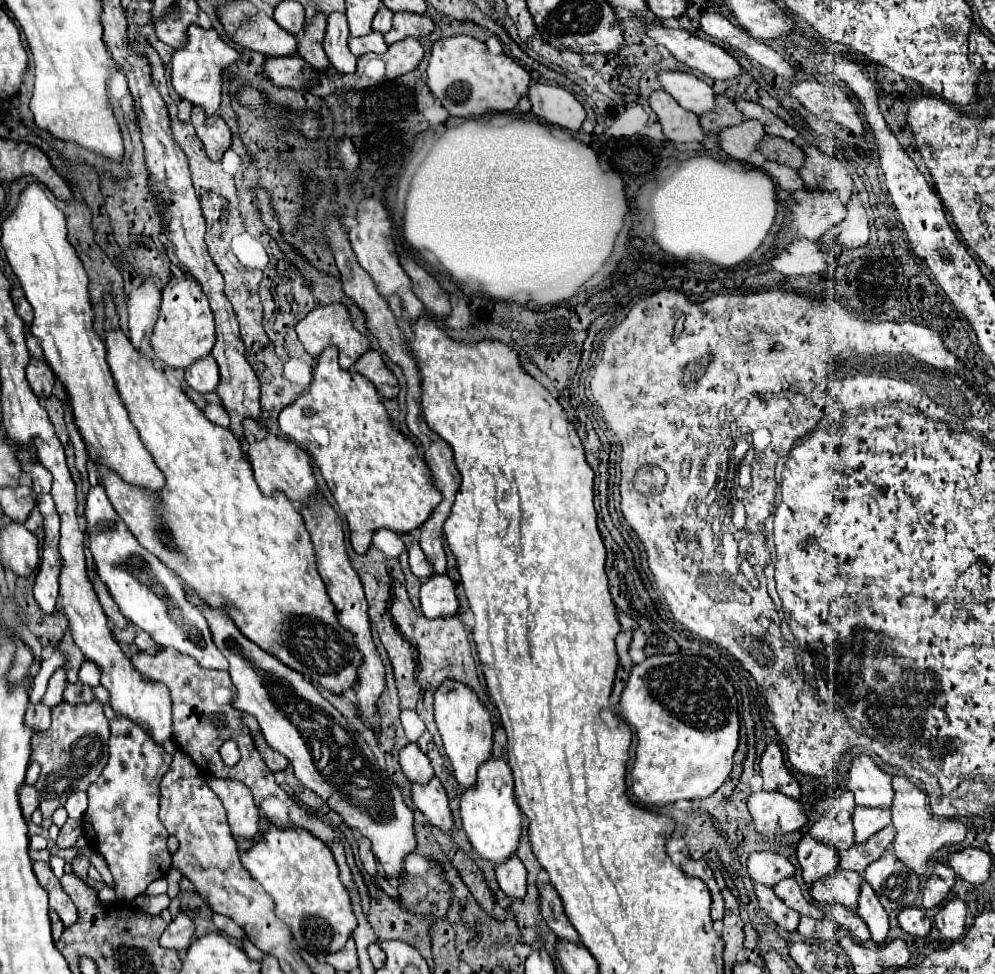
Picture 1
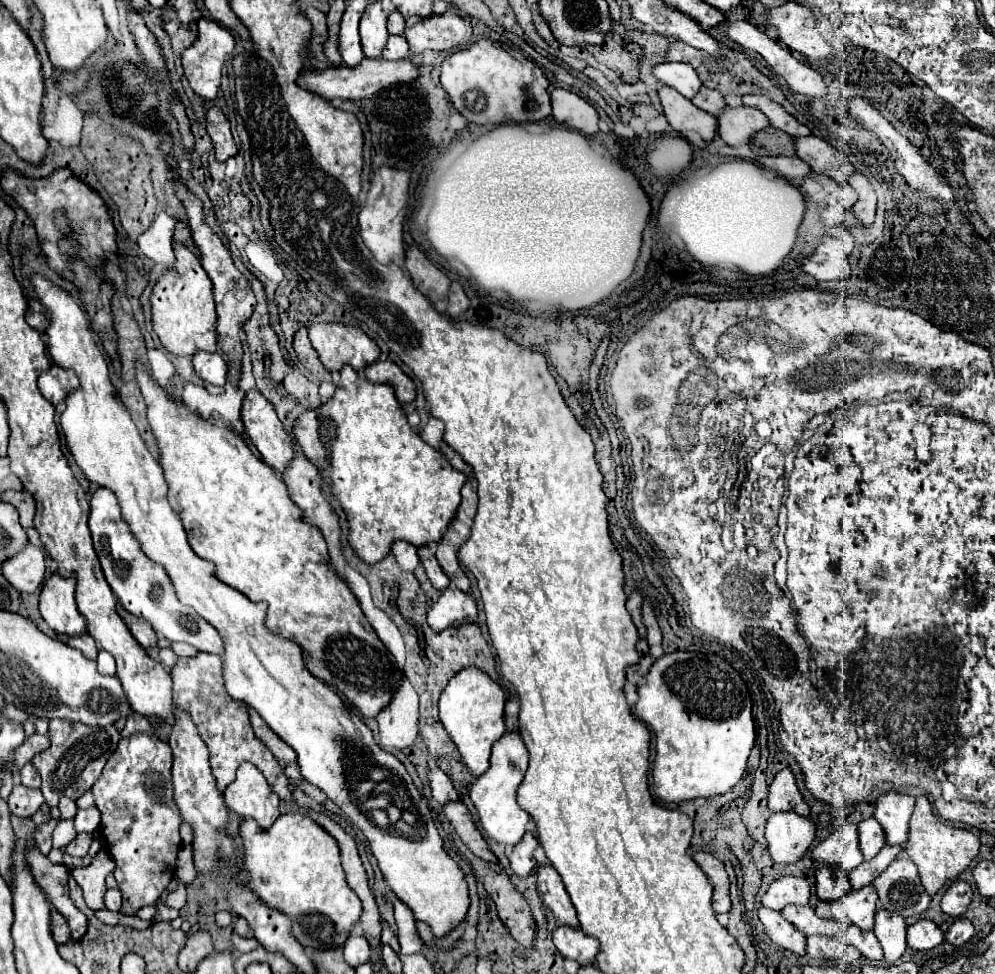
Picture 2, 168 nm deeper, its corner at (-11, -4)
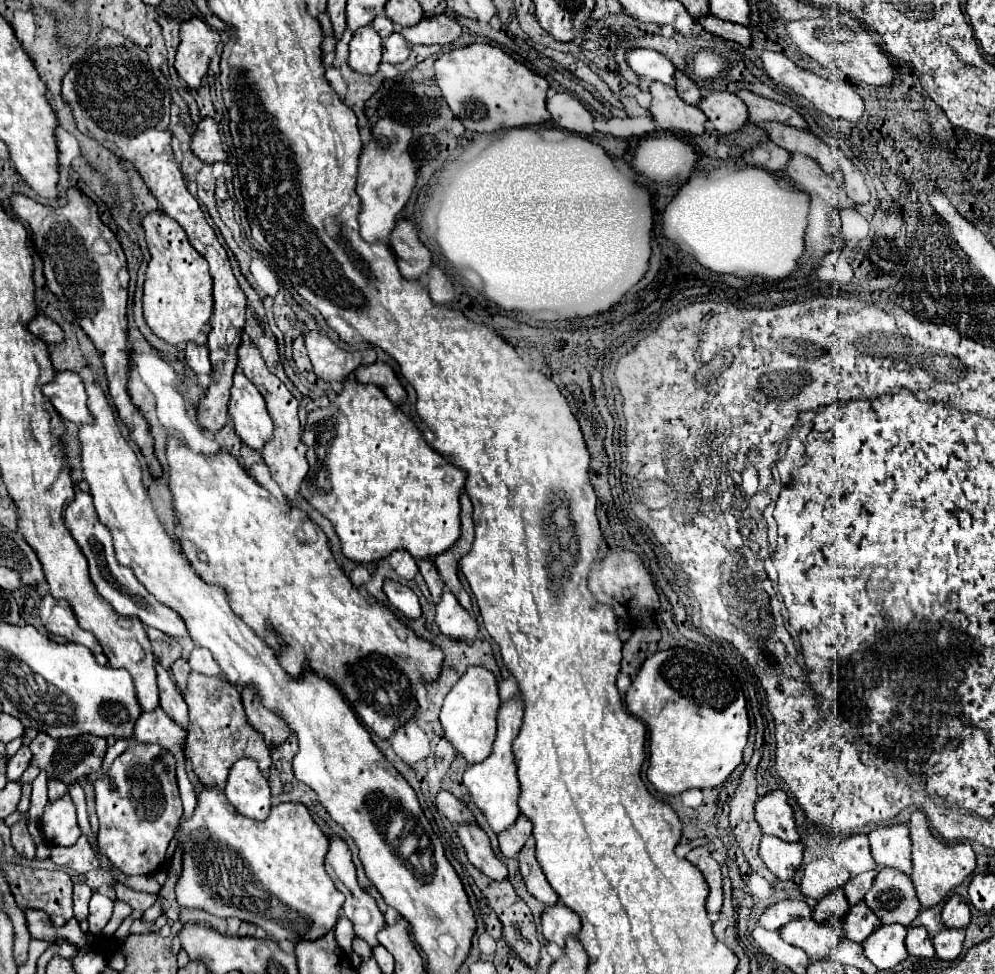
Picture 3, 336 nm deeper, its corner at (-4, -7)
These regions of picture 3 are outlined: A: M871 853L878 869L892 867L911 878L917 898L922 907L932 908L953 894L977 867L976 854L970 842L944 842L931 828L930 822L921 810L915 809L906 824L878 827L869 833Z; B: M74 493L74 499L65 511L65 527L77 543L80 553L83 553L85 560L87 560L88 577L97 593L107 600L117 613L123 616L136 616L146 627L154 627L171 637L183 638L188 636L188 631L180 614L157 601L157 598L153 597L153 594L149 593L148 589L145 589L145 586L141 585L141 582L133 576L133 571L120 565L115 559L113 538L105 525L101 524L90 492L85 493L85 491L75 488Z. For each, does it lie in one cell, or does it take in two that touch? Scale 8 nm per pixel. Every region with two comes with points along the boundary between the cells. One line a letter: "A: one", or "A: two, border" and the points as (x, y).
A: two, border (908, 824), (912, 865), (910, 876)
B: one

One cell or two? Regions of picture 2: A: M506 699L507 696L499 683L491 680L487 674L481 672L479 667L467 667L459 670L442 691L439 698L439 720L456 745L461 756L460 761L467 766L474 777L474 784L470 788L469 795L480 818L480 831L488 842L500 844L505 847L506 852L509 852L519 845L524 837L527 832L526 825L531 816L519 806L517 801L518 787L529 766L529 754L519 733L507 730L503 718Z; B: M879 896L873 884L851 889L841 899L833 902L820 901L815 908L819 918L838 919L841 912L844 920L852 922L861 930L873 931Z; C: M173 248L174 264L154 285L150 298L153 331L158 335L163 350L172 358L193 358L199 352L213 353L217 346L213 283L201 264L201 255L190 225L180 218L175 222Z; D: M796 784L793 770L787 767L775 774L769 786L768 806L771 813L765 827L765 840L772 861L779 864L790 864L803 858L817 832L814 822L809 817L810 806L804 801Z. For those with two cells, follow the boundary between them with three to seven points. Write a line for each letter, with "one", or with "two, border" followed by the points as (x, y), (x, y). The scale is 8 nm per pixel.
A: two, border (507, 731), (491, 746), (489, 766), (474, 779)
B: one
C: two, border (173, 243), (177, 241), (185, 245), (200, 259)
D: two, border (771, 813), (773, 811), (791, 810), (808, 817)

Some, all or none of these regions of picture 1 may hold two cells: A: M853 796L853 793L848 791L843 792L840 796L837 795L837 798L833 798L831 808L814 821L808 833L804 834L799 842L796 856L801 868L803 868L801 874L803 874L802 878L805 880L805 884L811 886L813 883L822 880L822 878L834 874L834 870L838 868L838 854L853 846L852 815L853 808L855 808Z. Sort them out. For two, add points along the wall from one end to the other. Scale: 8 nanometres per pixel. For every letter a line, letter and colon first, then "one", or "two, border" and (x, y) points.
A: two, border (808, 832), (812, 837), (823, 841), (837, 855)

